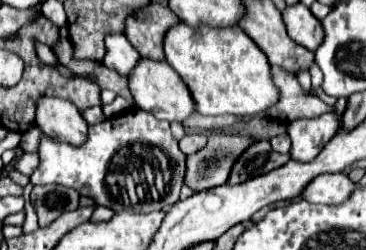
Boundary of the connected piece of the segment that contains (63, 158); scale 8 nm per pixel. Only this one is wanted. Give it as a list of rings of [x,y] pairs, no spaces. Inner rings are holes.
[[[132,109],[126,115],[92,125],[88,129],[88,141],[80,147],[42,135],[38,155],[40,165],[30,177],[32,185],[56,183],[72,187],[80,195],[92,197],[96,205],[132,213],[172,207],[178,201],[186,169],[186,155],[178,149],[178,141],[170,133],[170,123],[142,109]],[[166,169],[168,175],[164,175]],[[160,177],[162,189],[158,189]]]

